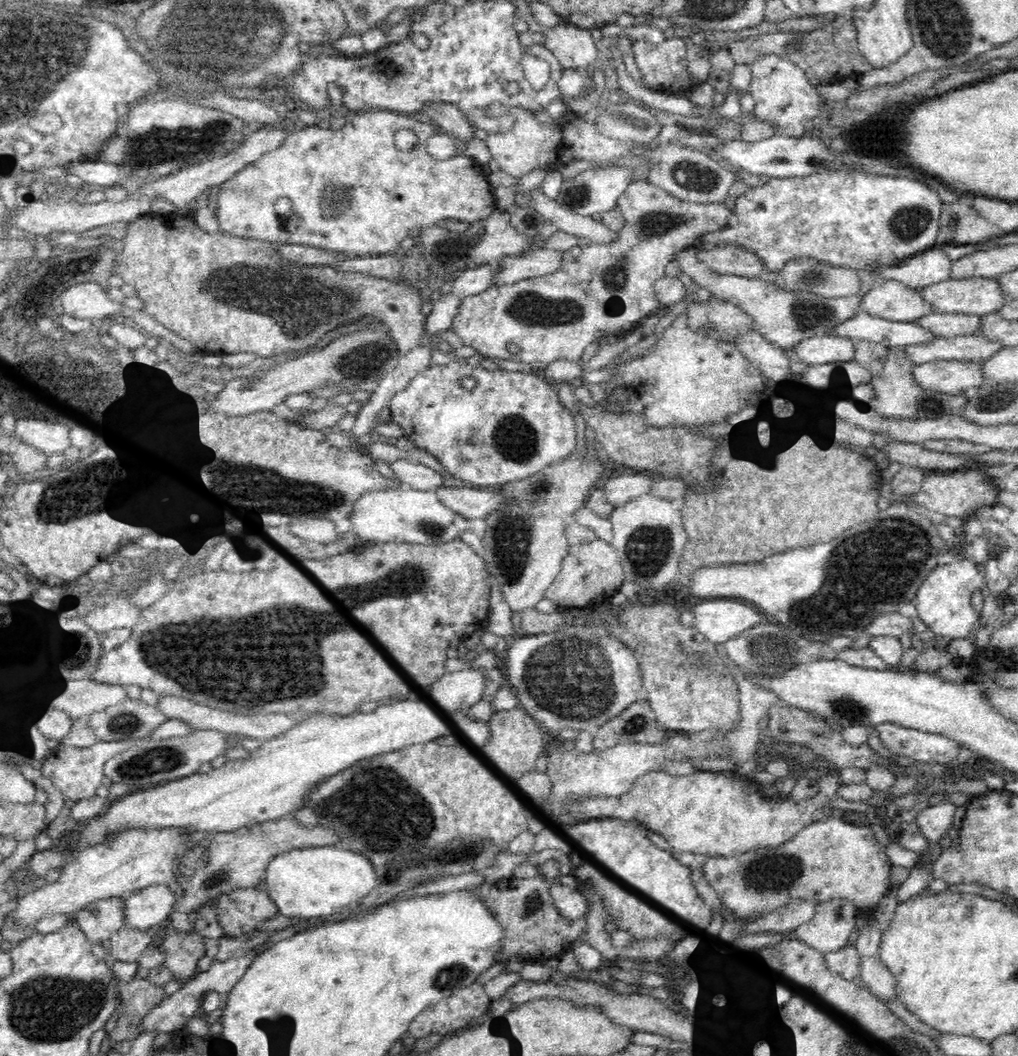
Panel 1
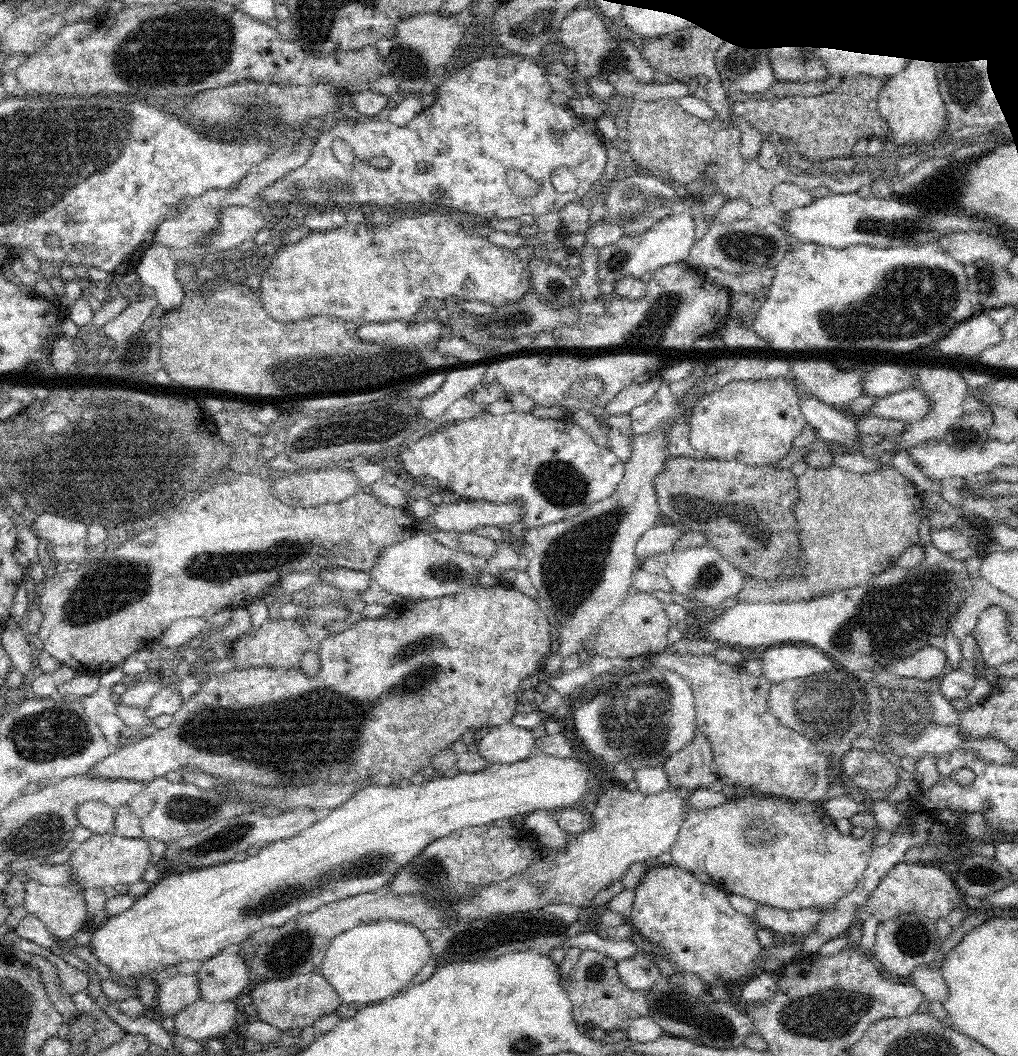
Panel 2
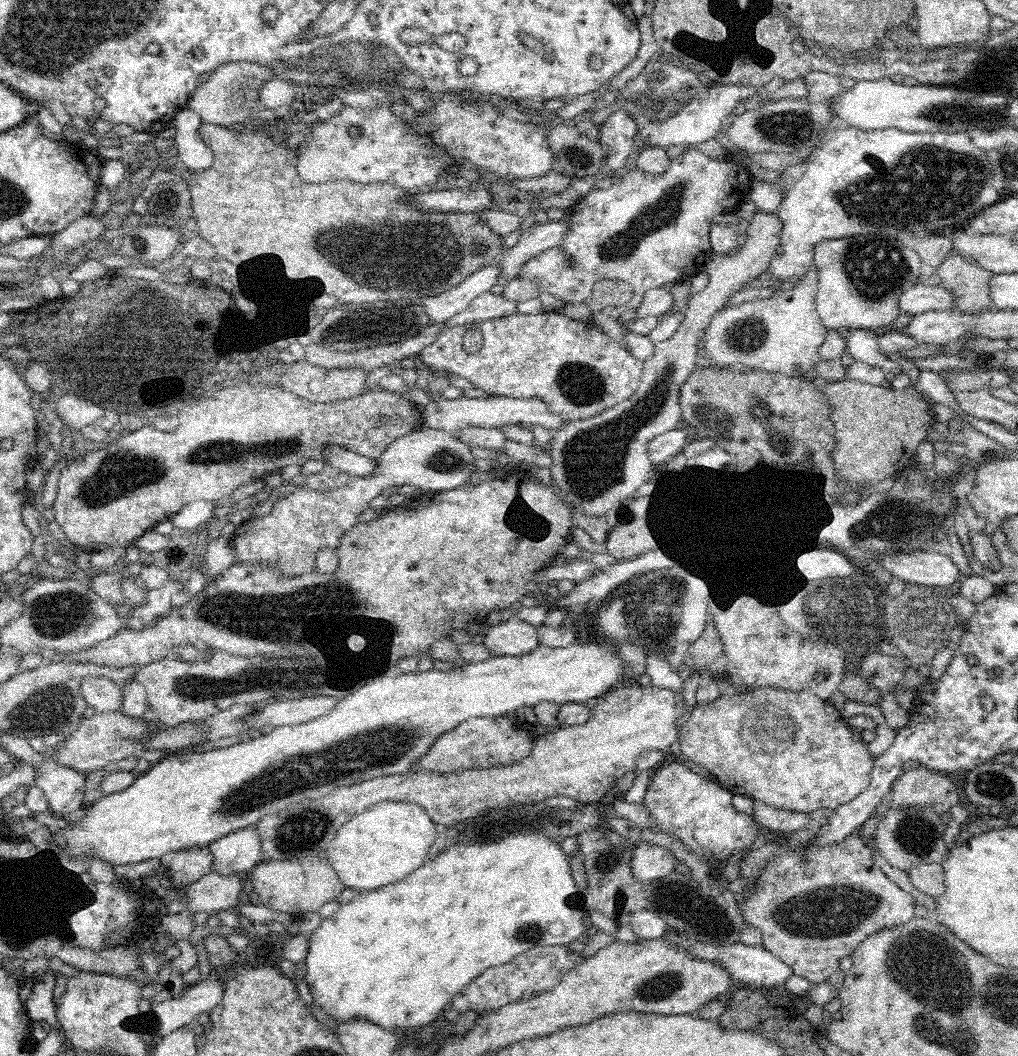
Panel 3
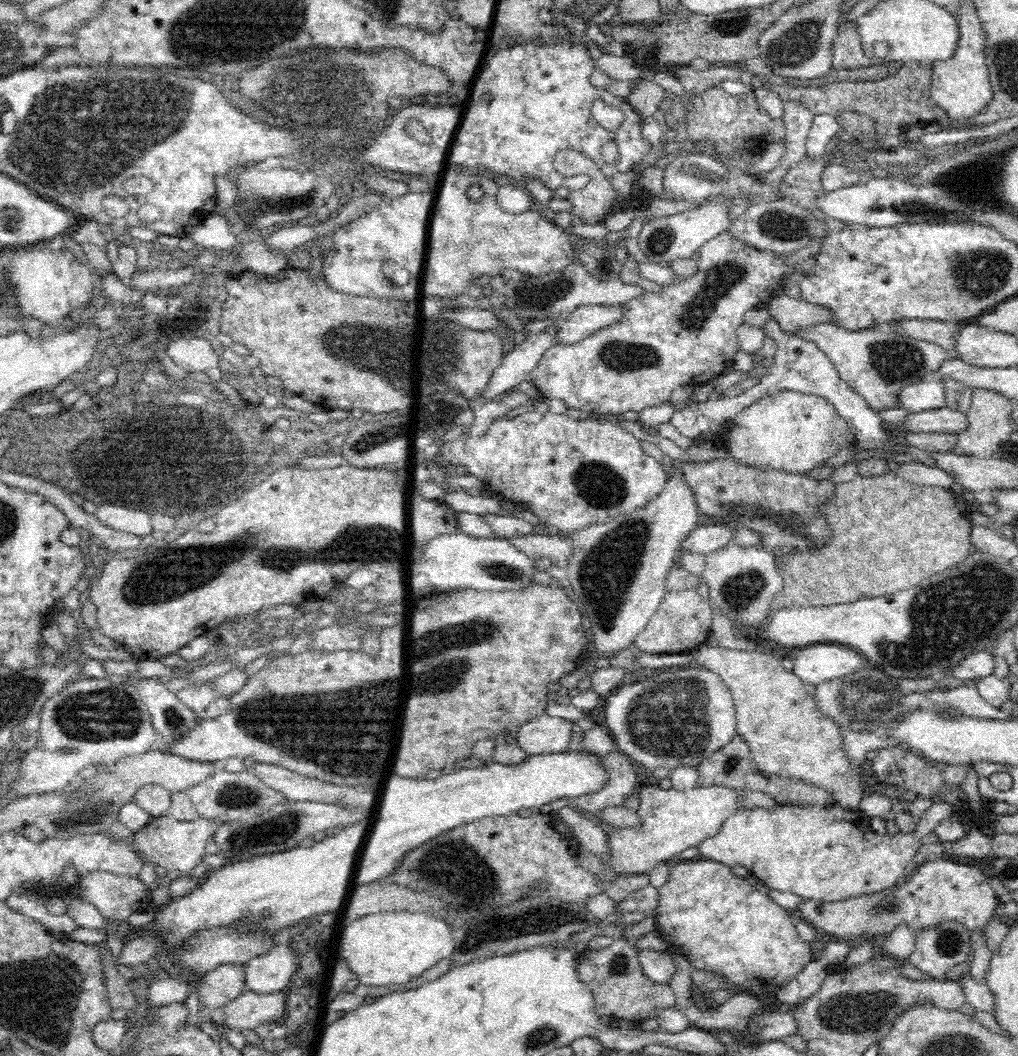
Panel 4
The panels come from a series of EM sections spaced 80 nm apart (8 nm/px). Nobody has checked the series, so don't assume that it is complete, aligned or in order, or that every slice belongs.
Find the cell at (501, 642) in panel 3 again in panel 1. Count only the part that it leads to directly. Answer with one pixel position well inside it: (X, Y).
(458, 691)

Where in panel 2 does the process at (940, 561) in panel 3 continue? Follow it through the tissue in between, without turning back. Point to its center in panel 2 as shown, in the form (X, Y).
(929, 663)

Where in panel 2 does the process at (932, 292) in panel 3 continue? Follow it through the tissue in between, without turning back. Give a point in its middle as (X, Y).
(885, 379)

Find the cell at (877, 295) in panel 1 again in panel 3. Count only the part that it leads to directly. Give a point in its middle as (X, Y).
(998, 253)

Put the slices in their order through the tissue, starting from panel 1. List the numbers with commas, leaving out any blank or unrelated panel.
1, 4, 2, 3

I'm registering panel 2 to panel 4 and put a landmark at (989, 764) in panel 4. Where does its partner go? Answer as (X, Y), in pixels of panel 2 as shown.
(949, 762)

